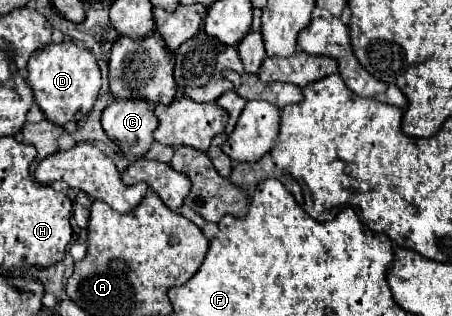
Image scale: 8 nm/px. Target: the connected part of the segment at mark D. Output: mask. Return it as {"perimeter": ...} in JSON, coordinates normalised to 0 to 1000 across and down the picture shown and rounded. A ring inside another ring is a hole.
{"perimeter":[[[166,133],[104,139],[64,184],[60,266],[73,285],[77,323],[100,354],[104,380],[113,380],[126,399],[139,399],[148,386],[175,386],[201,354],[219,304],[223,228],[210,177],[175,152]]]}

